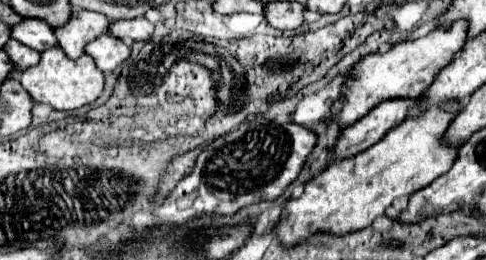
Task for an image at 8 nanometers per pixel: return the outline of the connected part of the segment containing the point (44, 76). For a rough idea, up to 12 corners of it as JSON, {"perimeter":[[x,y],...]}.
{"perimeter":[[42,51],[20,73],[36,103],[74,111],[104,91],[90,55]]}

